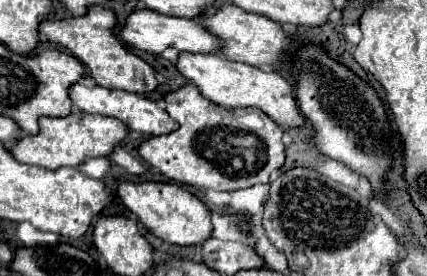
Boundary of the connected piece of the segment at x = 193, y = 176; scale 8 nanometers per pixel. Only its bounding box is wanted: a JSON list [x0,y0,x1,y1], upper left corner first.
[139,84,285,192]

